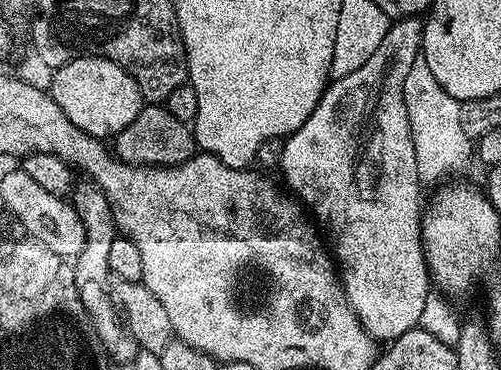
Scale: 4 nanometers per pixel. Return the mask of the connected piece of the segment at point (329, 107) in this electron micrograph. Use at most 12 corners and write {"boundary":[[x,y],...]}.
{"boundary":[[422,17],[287,135],[286,189],[327,229],[383,344],[418,327],[423,255],[405,79]]}

